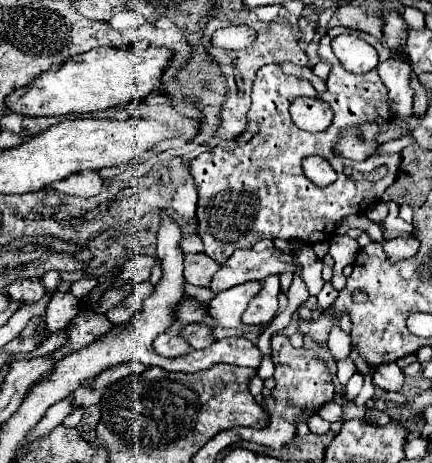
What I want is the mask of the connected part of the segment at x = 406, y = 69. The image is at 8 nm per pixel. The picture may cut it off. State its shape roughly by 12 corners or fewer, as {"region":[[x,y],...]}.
{"region":[[395,51],[377,71],[395,119],[411,115],[413,65]]}

